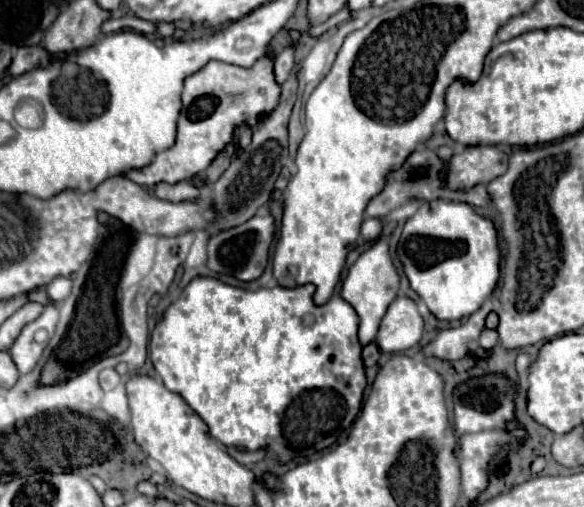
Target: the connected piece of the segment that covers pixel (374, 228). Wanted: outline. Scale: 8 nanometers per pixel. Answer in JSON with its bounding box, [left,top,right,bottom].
[362,219,382,241]

